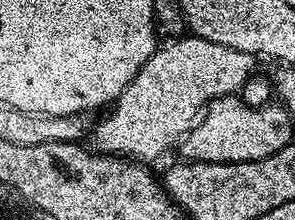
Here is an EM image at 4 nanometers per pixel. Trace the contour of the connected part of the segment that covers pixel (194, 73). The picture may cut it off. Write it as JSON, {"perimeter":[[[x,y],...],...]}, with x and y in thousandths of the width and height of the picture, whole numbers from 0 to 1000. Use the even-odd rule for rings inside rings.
{"perimeter":[[[617,159],[597,177],[576,182],[569,195],[549,200],[512,250],[512,268],[498,268],[478,295],[478,318],[458,341],[458,359],[444,359],[444,377],[431,377],[424,409],[397,436],[393,459],[383,464],[369,514],[342,555],[319,564],[308,586],[312,673],[336,695],[380,695],[400,714],[434,714],[468,741],[519,741],[529,714],[546,714],[600,636],[624,627],[641,591],[654,582],[661,555],[685,527],[688,500],[705,482],[712,459],[742,450],[746,441],[786,441],[814,427],[817,405],[847,350],[861,345],[864,314],[858,314],[858,277],[864,277],[861,245],[827,241],[824,232],[797,232],[797,214],[756,214],[756,195],[715,195],[685,168],[661,168],[651,159]]]}

